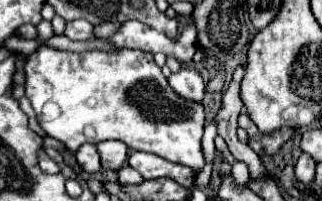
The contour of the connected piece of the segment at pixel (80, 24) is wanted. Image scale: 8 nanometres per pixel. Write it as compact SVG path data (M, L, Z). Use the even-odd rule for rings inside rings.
M84 19L67 22L64 35L73 41L88 40L92 36L92 24Z

